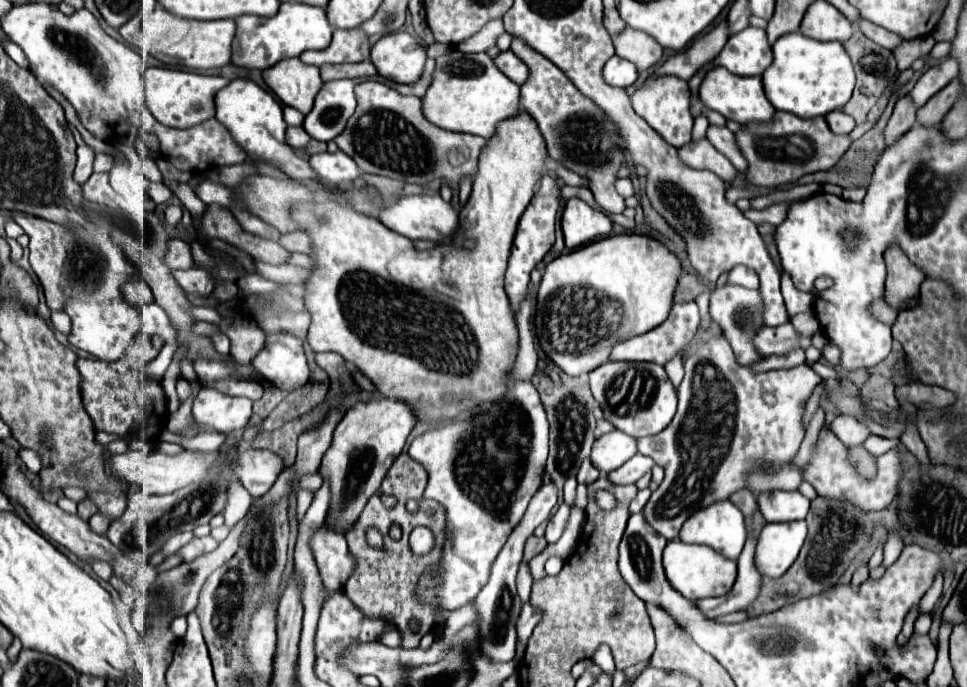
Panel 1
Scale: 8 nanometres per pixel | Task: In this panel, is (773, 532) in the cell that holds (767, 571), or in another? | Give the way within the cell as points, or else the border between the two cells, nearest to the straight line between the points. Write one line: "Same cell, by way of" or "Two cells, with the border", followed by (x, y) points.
Same cell, by way of (768, 551)

